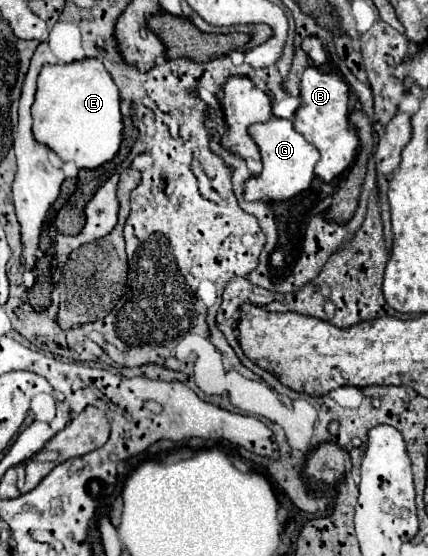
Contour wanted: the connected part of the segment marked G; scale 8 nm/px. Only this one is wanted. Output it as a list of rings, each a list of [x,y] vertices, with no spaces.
[[[270,118],[268,122],[262,124],[252,124],[248,128],[250,138],[260,150],[262,156],[262,172],[258,176],[248,178],[244,184],[244,198],[248,202],[272,202],[272,200],[288,200],[296,196],[298,192],[306,190],[314,178],[314,166],[320,158],[318,150],[294,130],[290,120],[280,120],[280,118]]]

